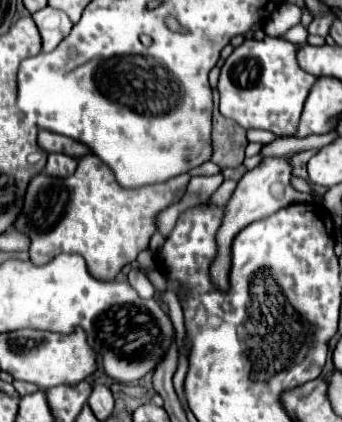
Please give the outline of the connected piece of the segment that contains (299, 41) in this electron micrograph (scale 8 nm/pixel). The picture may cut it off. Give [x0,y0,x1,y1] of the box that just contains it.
[280,25,308,45]

